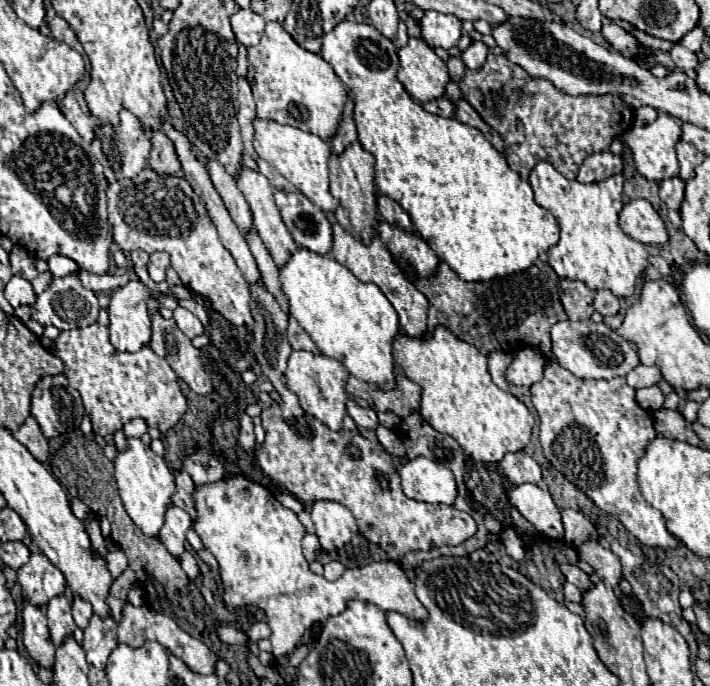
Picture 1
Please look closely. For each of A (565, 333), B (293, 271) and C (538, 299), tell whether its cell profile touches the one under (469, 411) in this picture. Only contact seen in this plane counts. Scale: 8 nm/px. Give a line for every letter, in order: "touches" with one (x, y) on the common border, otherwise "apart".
A: apart
B: touches (392, 348)
C: touches (459, 338)

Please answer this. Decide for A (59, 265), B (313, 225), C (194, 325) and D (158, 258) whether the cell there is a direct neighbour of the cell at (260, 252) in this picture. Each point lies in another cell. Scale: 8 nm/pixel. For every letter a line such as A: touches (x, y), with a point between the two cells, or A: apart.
A: apart
B: apart
C: apart
D: apart

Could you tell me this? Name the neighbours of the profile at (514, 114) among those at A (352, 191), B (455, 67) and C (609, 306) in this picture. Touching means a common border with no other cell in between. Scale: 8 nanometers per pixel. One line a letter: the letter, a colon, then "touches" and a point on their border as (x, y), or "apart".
A: apart
B: touches (462, 76)
C: apart

